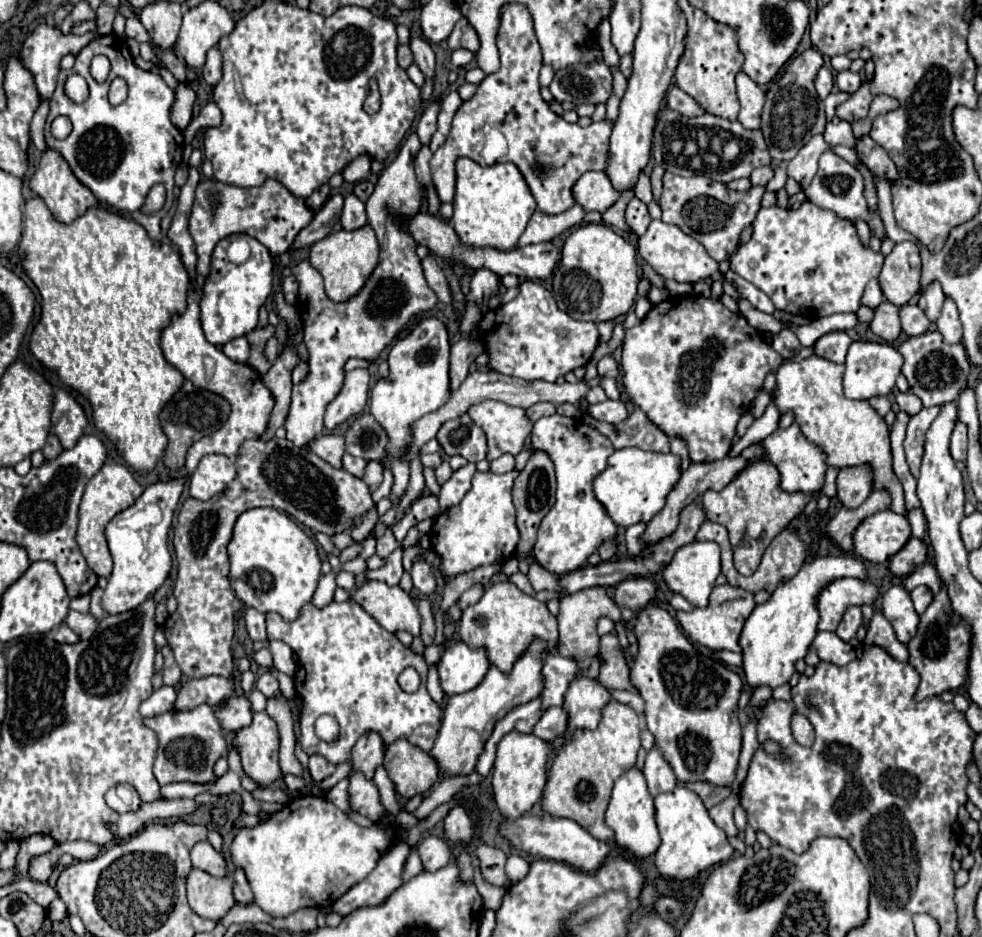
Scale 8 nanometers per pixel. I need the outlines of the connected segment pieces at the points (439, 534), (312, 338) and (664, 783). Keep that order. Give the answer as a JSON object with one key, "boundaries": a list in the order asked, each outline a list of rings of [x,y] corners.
{"boundaries":[[[[516,470],[506,474],[476,472],[472,478],[472,488],[466,492],[460,504],[436,516],[430,530],[430,542],[434,552],[440,556],[440,572],[448,576],[470,572],[478,566],[494,564],[512,558],[518,544],[518,528],[514,524],[516,512],[512,504],[512,484],[518,476]]],[[[416,132],[408,134],[398,150],[398,156],[382,170],[378,184],[366,202],[367,222],[376,234],[380,256],[378,266],[356,296],[336,304],[326,296],[320,274],[310,266],[308,260],[292,266],[292,274],[300,284],[296,308],[304,324],[304,344],[308,348],[308,376],[292,388],[292,404],[284,428],[288,432],[288,440],[300,448],[314,440],[324,428],[332,432],[348,418],[364,410],[368,402],[368,370],[360,368],[346,372],[346,360],[362,358],[368,362],[376,362],[382,350],[392,344],[402,330],[408,328],[414,316],[429,311],[438,301],[436,294],[424,280],[422,264],[416,256],[418,244],[398,224],[400,216],[416,216],[420,212],[422,190],[414,174],[414,156],[420,146],[422,144]]],[[[654,746],[648,756],[646,756],[646,764],[642,768],[646,780],[648,780],[648,790],[652,796],[660,794],[660,792],[670,792],[676,786],[676,776],[672,766],[666,762],[666,758],[660,754],[658,746]]]]}

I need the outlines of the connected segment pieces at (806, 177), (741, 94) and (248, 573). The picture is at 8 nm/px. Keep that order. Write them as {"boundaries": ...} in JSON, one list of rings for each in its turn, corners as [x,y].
{"boundaries":[[[[822,134],[812,136],[810,142],[804,144],[800,148],[800,152],[788,162],[788,176],[794,178],[796,182],[800,182],[802,188],[806,188],[818,170],[820,154],[824,154],[826,150],[830,150],[830,146],[822,138]]],[[[738,72],[736,88],[738,88],[738,98],[740,98],[738,122],[748,130],[760,128],[760,114],[762,114],[762,106],[766,102],[764,90],[744,72]]],[[[252,508],[240,514],[228,544],[230,584],[236,596],[258,612],[278,612],[286,622],[300,616],[322,576],[322,560],[314,540],[284,512],[276,508]]]]}

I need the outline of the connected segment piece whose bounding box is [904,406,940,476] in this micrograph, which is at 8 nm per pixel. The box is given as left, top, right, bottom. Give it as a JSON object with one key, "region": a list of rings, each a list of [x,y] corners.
{"region":[[[932,406],[932,408],[922,408],[916,416],[910,418],[908,428],[906,428],[906,440],[904,440],[904,450],[906,450],[906,460],[910,466],[910,472],[914,476],[918,476],[920,472],[920,462],[922,462],[922,454],[924,454],[924,436],[926,430],[930,428],[932,420],[938,416],[940,408]]]}

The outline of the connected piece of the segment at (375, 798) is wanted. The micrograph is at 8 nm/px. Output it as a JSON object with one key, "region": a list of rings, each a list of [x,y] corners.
{"region":[[[354,772],[350,776],[350,804],[352,810],[370,818],[372,822],[378,822],[384,816],[384,806],[380,802],[376,784],[364,778],[364,774],[360,772]]]}

